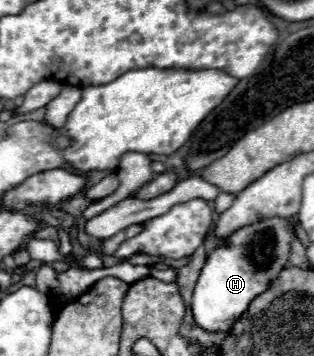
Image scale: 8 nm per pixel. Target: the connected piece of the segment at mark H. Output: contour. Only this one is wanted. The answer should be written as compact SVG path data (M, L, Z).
M276 217L242 227L240 231L232 233L222 245L218 245L206 259L206 265L202 267L192 293L190 309L196 325L204 331L228 333L240 319L240 315L248 309L250 301L266 291L276 275L286 267L292 235L294 231L290 221Z

